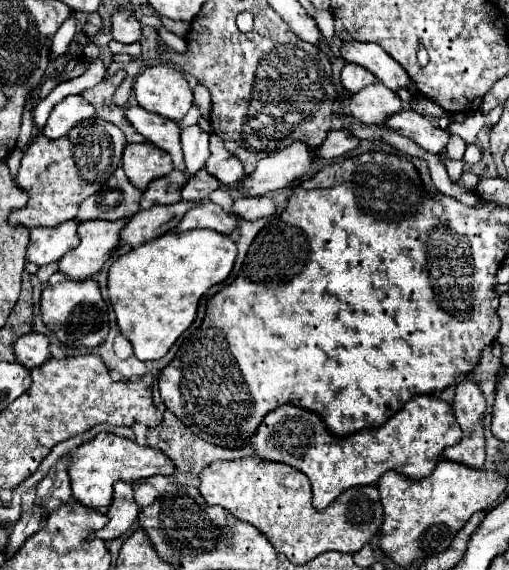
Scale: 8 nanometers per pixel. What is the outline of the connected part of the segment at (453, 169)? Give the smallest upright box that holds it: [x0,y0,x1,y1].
[438,149,464,183]

